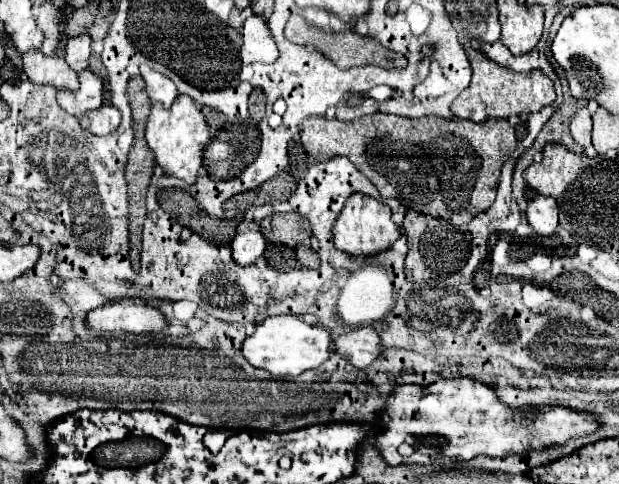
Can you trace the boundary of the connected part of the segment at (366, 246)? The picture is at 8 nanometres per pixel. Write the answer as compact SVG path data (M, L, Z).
M352 195L346 205L344 211L340 213L338 221L334 223L334 243L336 249L350 253L350 255L364 255L364 257L374 257L386 249L390 249L390 245L400 237L400 227L392 221L390 217L390 207L384 205L382 201L374 199L374 197L366 197L366 195Z

